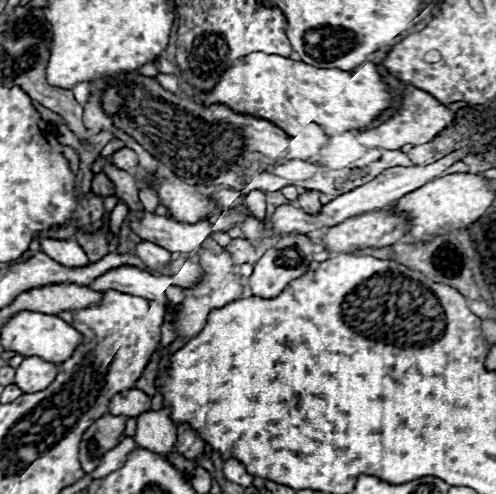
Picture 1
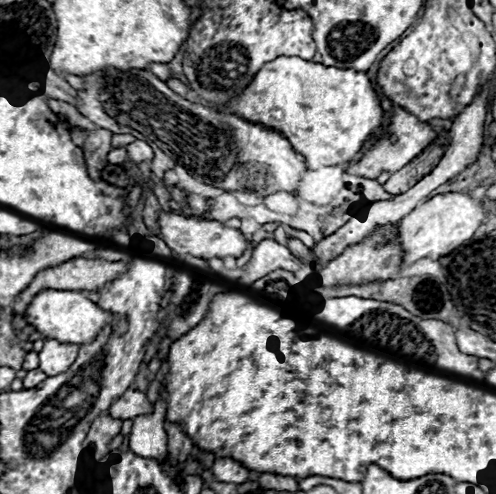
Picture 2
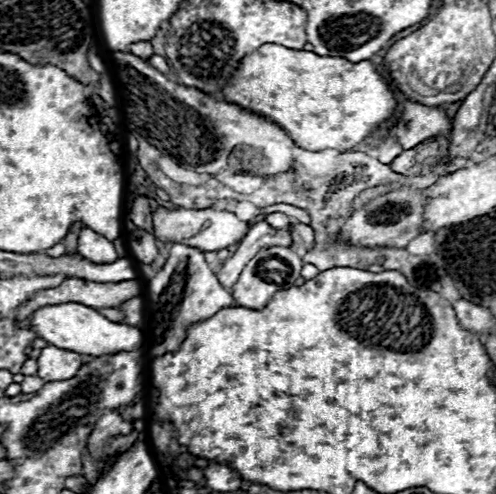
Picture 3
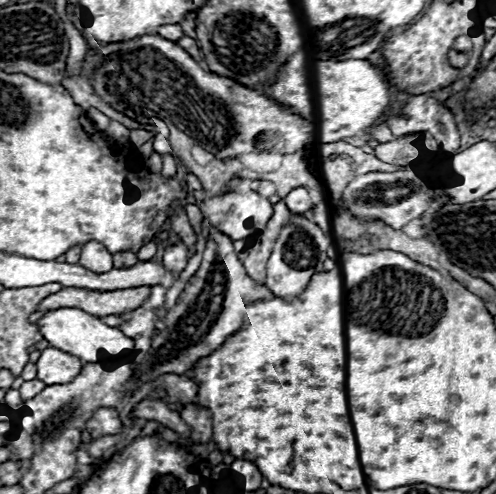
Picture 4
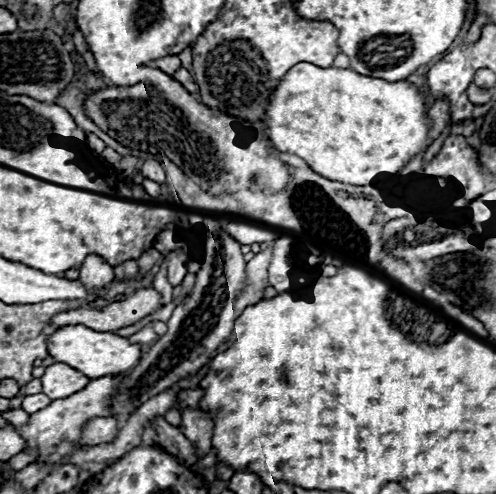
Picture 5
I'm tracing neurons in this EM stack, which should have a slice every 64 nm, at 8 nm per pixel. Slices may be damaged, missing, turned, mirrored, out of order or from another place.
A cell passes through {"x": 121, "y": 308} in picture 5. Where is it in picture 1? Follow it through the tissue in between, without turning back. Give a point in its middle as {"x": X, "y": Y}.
{"x": 51, "y": 300}

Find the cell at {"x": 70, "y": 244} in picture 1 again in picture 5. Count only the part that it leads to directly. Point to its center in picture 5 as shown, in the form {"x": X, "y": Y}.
{"x": 95, "y": 274}

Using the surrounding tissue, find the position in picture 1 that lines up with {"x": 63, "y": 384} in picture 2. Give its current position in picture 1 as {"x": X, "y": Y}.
{"x": 43, "y": 401}

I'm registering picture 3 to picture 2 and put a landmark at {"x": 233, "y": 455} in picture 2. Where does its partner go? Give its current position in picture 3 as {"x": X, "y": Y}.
{"x": 223, "y": 466}

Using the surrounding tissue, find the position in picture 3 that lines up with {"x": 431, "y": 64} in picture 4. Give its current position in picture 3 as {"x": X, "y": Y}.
{"x": 444, "y": 74}

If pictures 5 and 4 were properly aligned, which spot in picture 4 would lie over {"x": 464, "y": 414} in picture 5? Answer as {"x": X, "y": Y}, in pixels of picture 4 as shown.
{"x": 451, "y": 401}

